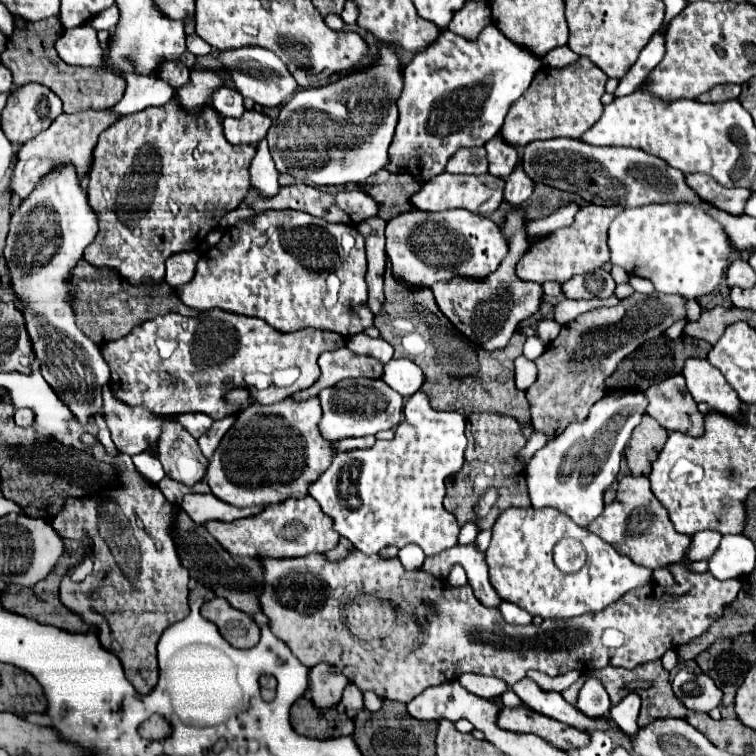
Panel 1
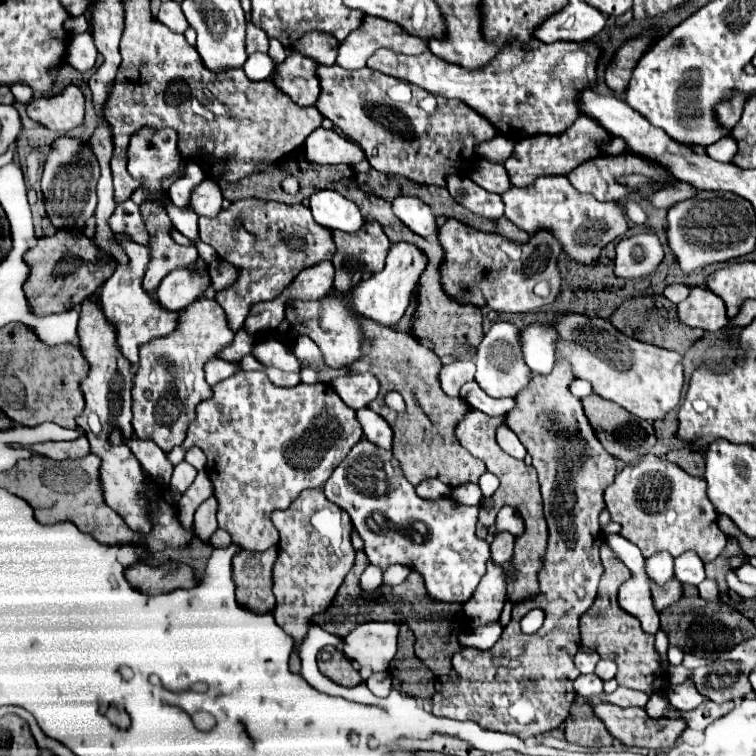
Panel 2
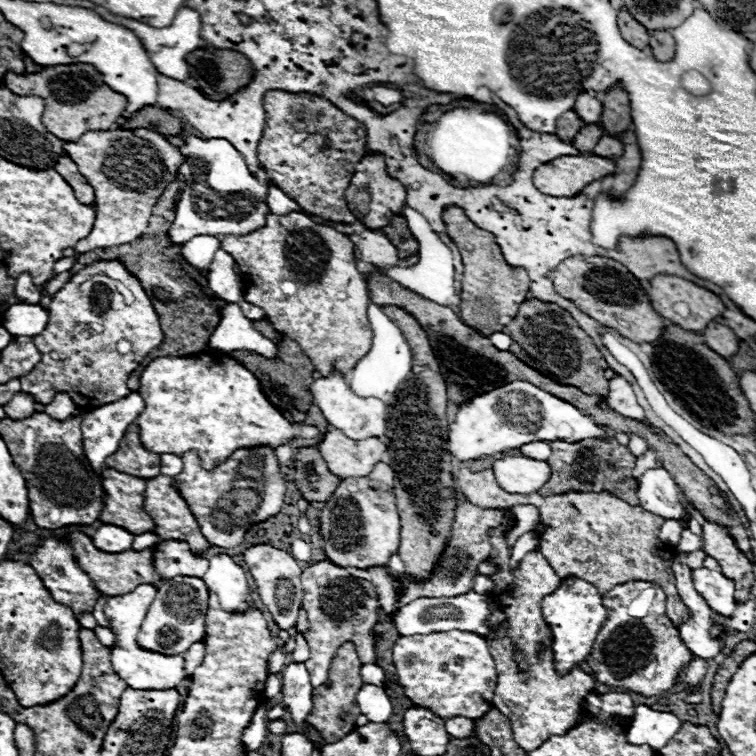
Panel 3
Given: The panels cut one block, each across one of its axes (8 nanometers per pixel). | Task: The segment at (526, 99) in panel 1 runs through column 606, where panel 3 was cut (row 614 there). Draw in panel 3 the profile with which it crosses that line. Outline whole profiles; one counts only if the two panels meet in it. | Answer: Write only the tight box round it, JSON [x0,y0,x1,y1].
[28,540,100,618]

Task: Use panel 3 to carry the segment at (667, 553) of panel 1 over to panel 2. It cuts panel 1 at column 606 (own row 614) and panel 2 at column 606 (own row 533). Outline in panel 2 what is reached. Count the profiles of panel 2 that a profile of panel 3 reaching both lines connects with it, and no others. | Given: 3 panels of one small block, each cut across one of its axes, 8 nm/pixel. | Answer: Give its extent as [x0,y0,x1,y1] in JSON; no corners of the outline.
[604,456,726,562]

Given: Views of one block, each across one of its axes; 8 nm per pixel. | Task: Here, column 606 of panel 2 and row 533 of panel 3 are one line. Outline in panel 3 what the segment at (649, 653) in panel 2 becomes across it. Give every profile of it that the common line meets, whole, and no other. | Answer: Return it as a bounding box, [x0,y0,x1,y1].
[456,468,690,624]

